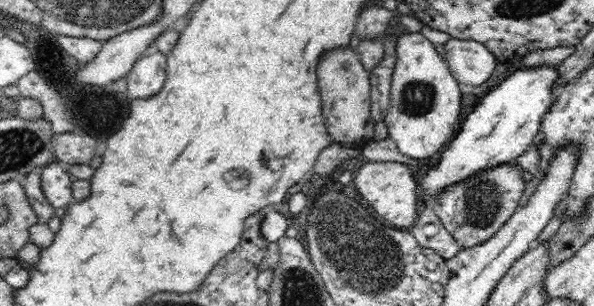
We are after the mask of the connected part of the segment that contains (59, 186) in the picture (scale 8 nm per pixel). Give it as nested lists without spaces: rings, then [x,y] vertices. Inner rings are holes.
[[[57,161],[46,165],[41,174],[41,186],[46,196],[46,201],[53,208],[67,207],[73,201],[74,178],[63,164]]]

